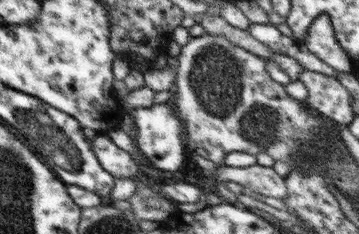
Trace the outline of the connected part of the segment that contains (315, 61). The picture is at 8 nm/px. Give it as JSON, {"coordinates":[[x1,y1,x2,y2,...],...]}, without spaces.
{"coordinates":[[251,24,247,29,254,39,268,46,274,54,286,55,298,61,304,69,334,76,337,79,337,69,326,65,313,55,305,44,300,44,293,37,284,35,274,24]]}

